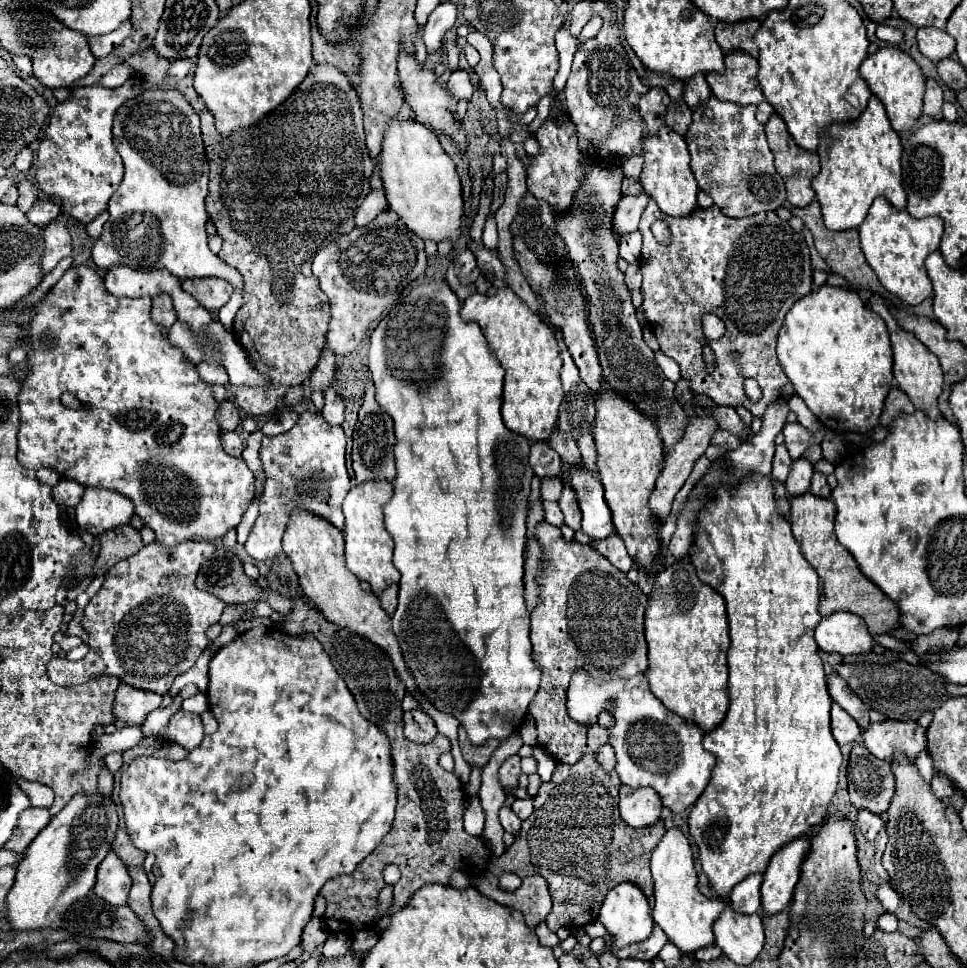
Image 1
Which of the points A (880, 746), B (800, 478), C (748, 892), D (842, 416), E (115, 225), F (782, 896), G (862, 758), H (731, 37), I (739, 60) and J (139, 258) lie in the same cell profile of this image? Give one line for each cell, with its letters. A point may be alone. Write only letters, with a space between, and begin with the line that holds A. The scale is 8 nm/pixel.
A
B
C
D
E J
F
G
H
I

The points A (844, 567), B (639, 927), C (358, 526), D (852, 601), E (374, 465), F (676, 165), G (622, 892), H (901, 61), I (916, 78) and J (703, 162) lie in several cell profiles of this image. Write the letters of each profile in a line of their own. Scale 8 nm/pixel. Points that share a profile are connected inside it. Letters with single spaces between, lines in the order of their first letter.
A D
B G
C
E
F
H I
J

